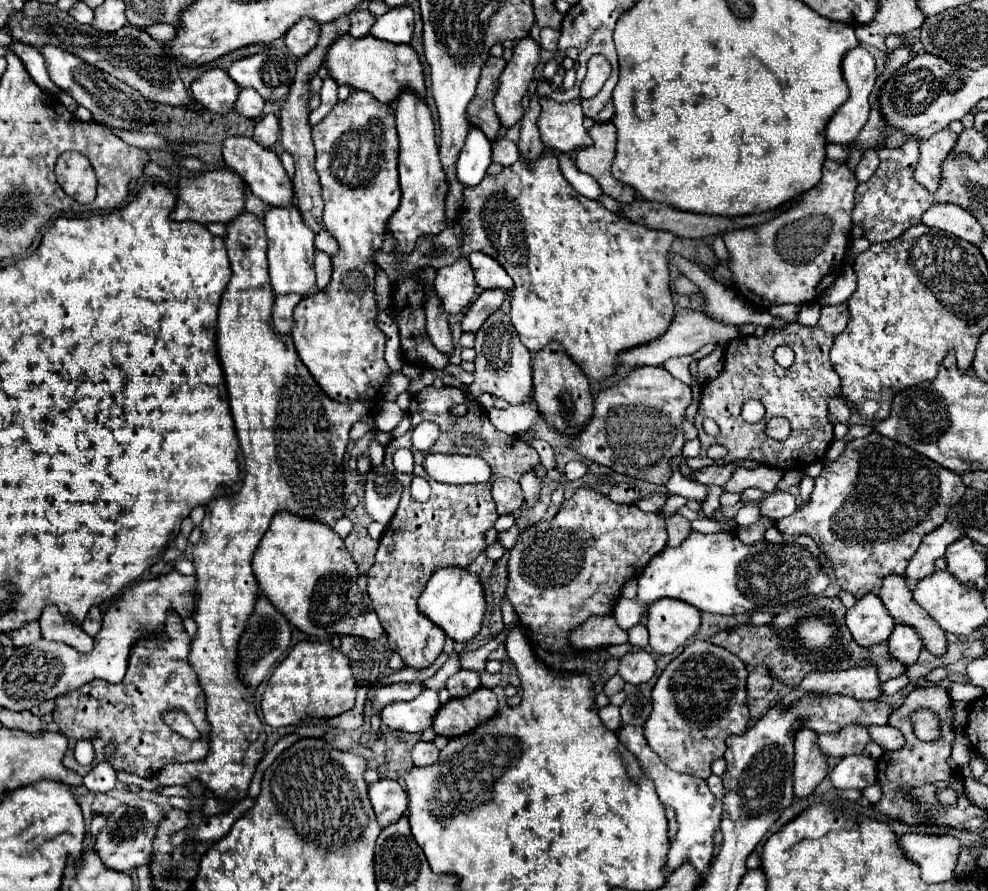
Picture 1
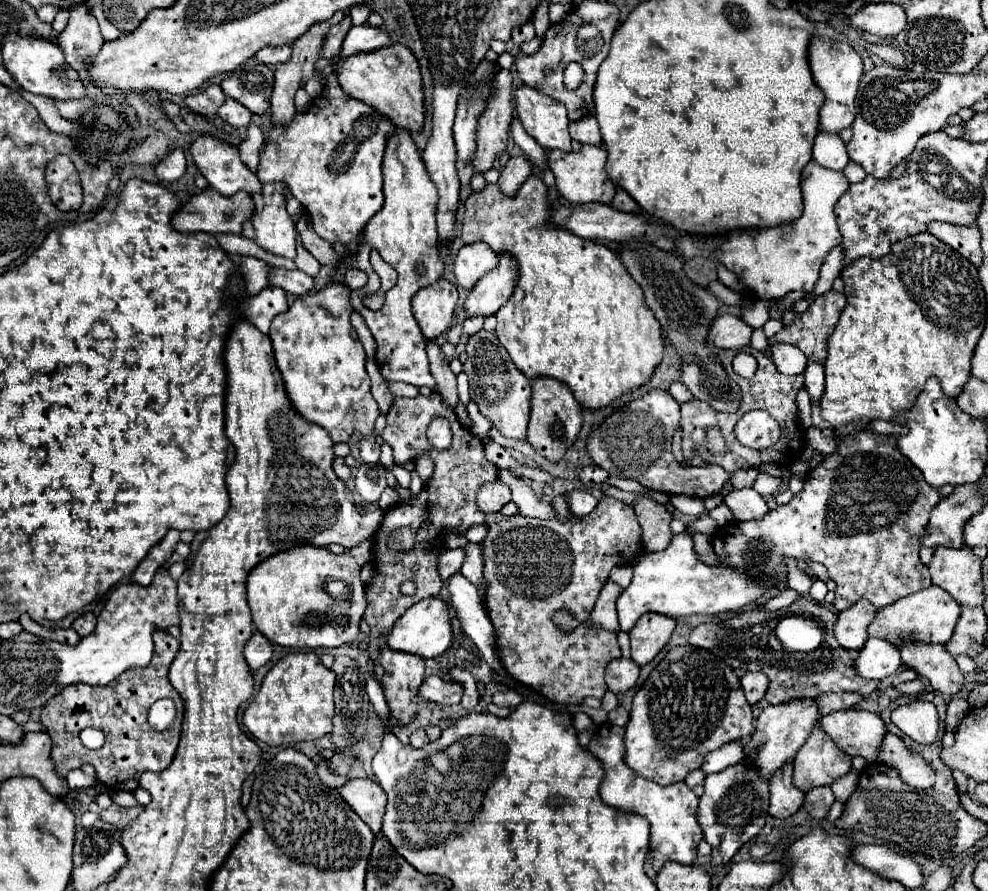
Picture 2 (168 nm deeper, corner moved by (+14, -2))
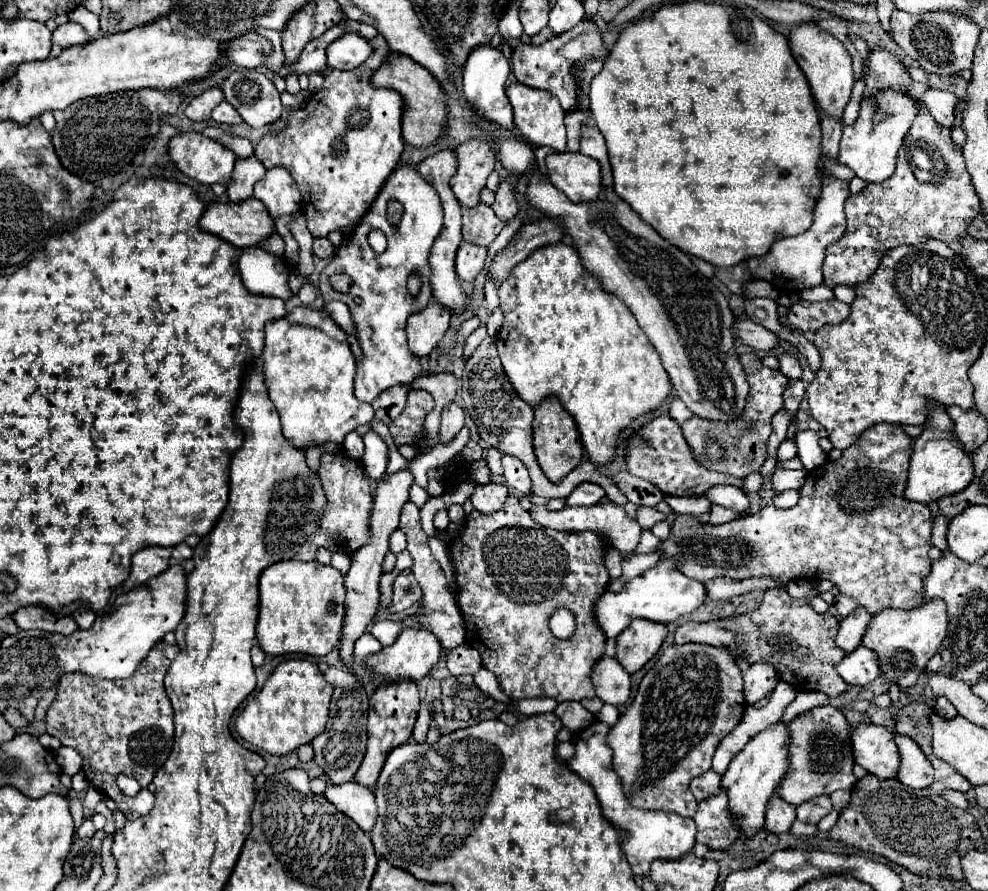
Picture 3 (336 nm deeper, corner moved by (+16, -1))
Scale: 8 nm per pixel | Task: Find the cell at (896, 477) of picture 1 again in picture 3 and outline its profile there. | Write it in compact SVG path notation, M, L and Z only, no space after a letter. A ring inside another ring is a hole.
M886 423L868 427L860 435L858 443L842 453L840 461L818 467L806 475L796 507L778 509L776 505L766 505L756 515L742 515L740 519L724 525L708 525L692 515L676 515L670 537L660 541L658 549L666 559L672 559L686 577L700 583L706 583L714 577L742 581L764 575L784 583L792 579L830 579L840 591L834 599L834 605L842 617L848 617L856 607L864 607L870 615L878 615L888 607L916 609L922 605L924 579L928 577L932 563L928 559L928 549L932 547L932 517L928 505L916 505L912 501L904 501L902 497L912 449L914 439L908 437L902 427ZM864 457L868 463L872 463L870 469L866 465L862 467ZM844 461L852 463L852 467L846 467L840 477L838 473Z

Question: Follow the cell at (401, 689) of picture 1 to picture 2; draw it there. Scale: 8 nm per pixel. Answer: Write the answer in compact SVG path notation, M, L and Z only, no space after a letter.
M428 676L424 684L418 686L416 694L422 700L432 700L440 706L452 706L452 704L460 704L462 686L458 682L444 680L440 676Z

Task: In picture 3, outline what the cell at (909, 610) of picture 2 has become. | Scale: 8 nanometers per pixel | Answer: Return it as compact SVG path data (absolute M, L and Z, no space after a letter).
M932 599L914 611L886 609L884 613L878 613L876 617L872 617L862 645L876 653L880 663L880 677L884 681L898 685L900 689L910 689L916 685L920 673L926 669L926 663L940 649L940 643L946 637L946 627L946 605L940 599Z

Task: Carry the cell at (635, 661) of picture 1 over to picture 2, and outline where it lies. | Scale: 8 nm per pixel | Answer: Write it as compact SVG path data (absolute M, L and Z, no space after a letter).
M616 658L606 666L606 684L614 694L630 690L640 674L640 666L630 658Z

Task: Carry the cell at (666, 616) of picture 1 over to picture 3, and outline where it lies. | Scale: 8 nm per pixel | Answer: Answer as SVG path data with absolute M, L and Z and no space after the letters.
M640 619L632 621L616 639L616 661L628 669L630 675L636 673L658 653L666 633L666 625L652 625L652 621Z

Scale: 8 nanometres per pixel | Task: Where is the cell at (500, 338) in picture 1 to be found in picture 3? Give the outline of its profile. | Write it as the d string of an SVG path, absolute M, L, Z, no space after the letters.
M486 337L478 349L472 353L472 357L466 361L464 367L464 375L462 375L462 399L464 399L464 409L466 413L472 417L472 421L478 427L480 439L484 443L488 443L488 447L498 449L502 455L512 455L516 459L520 459L528 471L530 471L530 479L532 479L532 493L544 499L564 499L570 495L570 491L584 483L584 481L592 481L598 483L606 489L606 497L610 497L610 501L618 501L618 487L608 485L612 483L608 477L604 477L602 473L598 473L594 469L594 465L590 461L584 461L576 467L576 471L572 471L564 483L560 485L552 485L552 481L548 481L542 473L542 469L538 467L536 455L534 455L534 447L532 447L532 419L534 419L534 409L528 407L512 389L512 385L508 383L508 379L504 377L500 359L498 359L498 351L494 345L492 337Z

